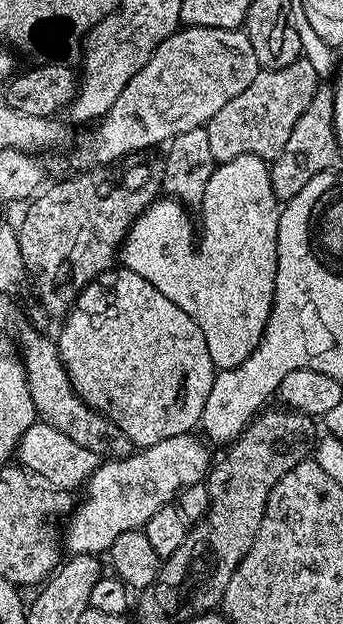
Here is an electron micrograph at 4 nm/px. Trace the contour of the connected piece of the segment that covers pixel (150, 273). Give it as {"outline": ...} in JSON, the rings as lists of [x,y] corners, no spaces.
{"outline":[[[246,154],[245,156],[237,156],[233,160],[216,165],[213,176],[205,188],[205,196],[203,197],[201,207],[201,213],[203,213],[203,239],[200,240],[199,247],[196,250],[195,230],[191,227],[190,216],[187,215],[190,213],[185,209],[183,203],[176,202],[175,199],[166,196],[160,197],[148,206],[144,214],[131,225],[131,231],[127,233],[127,239],[123,241],[121,247],[122,265],[126,269],[145,276],[145,280],[149,280],[149,284],[153,284],[153,288],[157,288],[157,292],[162,292],[164,296],[169,296],[169,300],[173,300],[173,304],[177,304],[177,308],[181,308],[181,312],[189,312],[189,316],[201,328],[201,332],[205,336],[205,344],[209,344],[209,356],[213,360],[216,371],[237,368],[237,364],[244,362],[255,351],[257,344],[261,340],[261,336],[265,332],[265,324],[269,320],[269,312],[273,308],[275,273],[277,272],[277,224],[279,223],[280,209],[281,203],[273,192],[271,171],[268,163],[262,158]]]}

